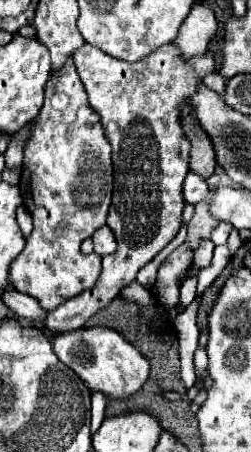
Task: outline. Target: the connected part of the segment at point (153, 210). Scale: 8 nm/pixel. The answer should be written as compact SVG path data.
M85 44L73 54L77 72L81 76L81 82L85 84L85 90L89 94L89 104L93 110L101 114L101 124L105 128L107 140L113 146L113 168L115 168L115 186L113 186L113 202L107 218L107 226L113 230L119 250L111 256L103 258L103 270L97 280L97 284L91 290L85 290L83 294L67 300L59 308L47 312L47 318L43 322L33 322L39 330L47 330L51 336L65 334L71 330L79 330L97 310L105 308L113 298L119 296L119 292L131 284L137 278L137 272L153 260L153 256L163 250L179 232L181 228L181 212L185 208L183 202L183 178L187 176L187 154L189 154L189 142L179 126L179 106L197 90L197 84L201 78L205 78L211 70L215 70L213 56L205 54L199 58L185 60L179 54L179 48L173 44L165 44L145 56L143 60L137 60L133 64L127 64L125 60L117 60L99 48L93 48Z

